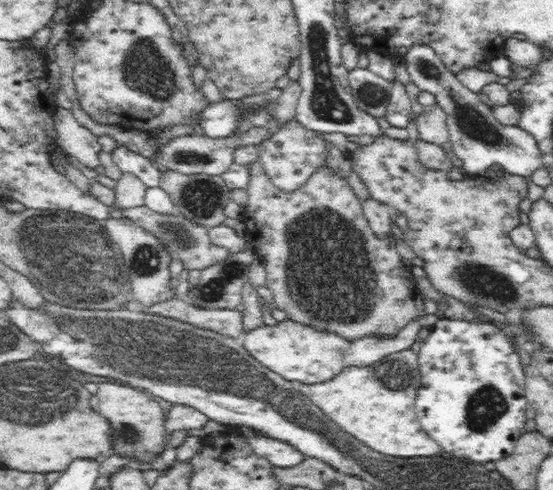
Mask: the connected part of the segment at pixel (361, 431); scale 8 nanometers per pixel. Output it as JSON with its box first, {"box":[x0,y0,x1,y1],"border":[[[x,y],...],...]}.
{"box":[295,349,444,458],"border":[[[408,349],[392,354],[366,370],[344,370],[338,378],[334,378],[334,382],[311,385],[296,382],[295,387],[342,431],[370,450],[387,457],[430,458],[444,453],[442,447],[418,424],[414,404],[417,389],[421,387],[421,371],[416,364],[417,354]]]}

